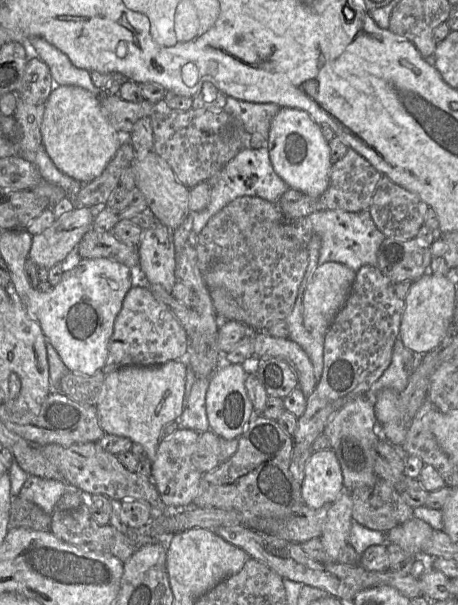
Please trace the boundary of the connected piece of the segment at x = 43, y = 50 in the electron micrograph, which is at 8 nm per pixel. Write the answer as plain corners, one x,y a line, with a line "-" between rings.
30,37
29,41
38,57
49,67
53,88
64,85
78,86
91,92
98,99
110,96
104,94
102,89
93,84
90,72
75,67
64,53
46,40
40,37

